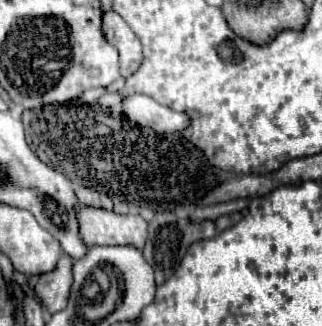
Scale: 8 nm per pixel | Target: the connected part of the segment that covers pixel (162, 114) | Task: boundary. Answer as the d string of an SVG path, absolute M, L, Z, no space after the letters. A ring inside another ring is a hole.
M131 94L131 96L123 96L121 100L123 104L123 114L139 124L139 126L147 126L153 128L155 132L163 134L163 132L181 132L183 126L187 126L187 116L173 112L167 106L161 106L159 102L155 102L153 98L145 96L145 94Z

